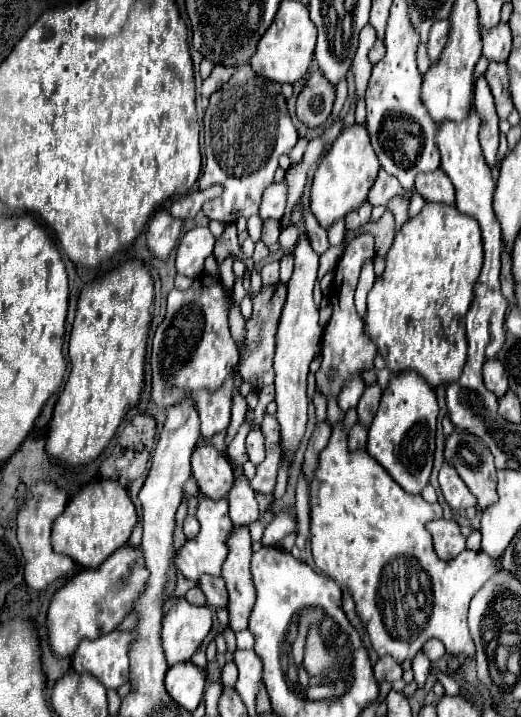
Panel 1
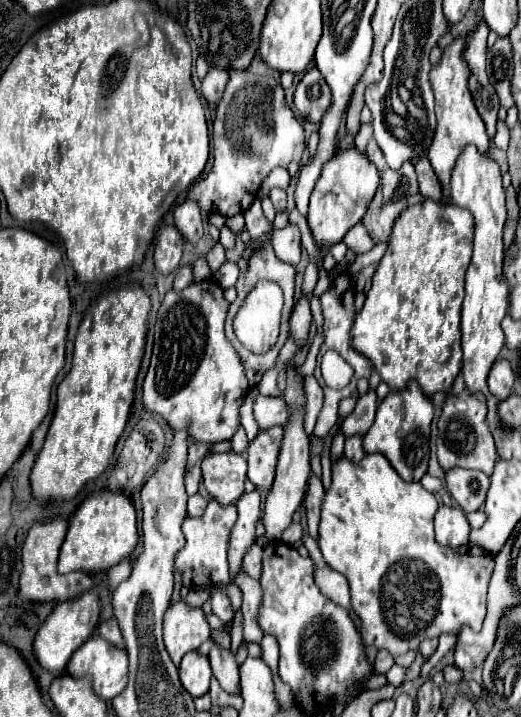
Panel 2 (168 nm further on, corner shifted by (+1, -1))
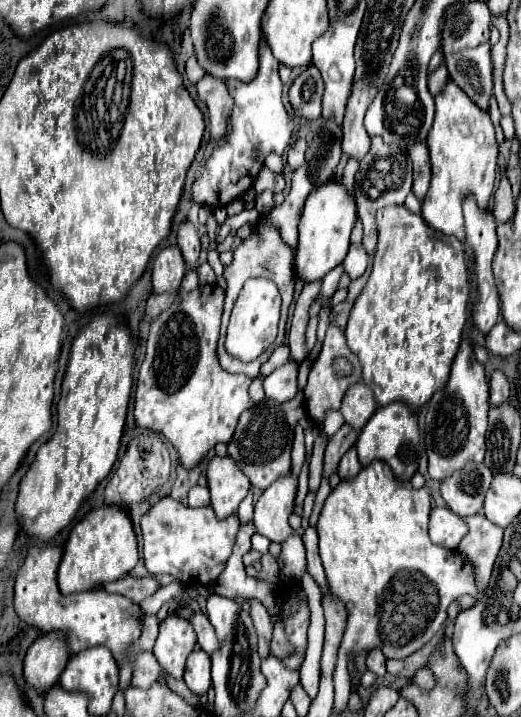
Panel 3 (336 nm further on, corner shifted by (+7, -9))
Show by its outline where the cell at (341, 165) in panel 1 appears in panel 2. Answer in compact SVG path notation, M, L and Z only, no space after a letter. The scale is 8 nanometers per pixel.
M356 148L338 150L326 164L324 170L312 190L310 208L306 214L306 220L310 224L312 236L322 246L338 244L344 234L362 220L366 214L366 208L370 200L374 198L374 192L378 188L380 174L372 162L368 162L366 154L360 154Z

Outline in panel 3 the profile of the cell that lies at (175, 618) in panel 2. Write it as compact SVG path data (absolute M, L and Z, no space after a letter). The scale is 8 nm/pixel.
M170 614L160 622L160 634L154 644L154 654L162 666L162 670L172 678L184 676L184 666L188 654L194 650L196 632L192 624L176 614Z

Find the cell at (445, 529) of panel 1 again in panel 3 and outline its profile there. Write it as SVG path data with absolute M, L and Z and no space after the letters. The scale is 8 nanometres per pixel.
M432 508L430 512L430 540L448 550L456 550L468 526L450 508Z

